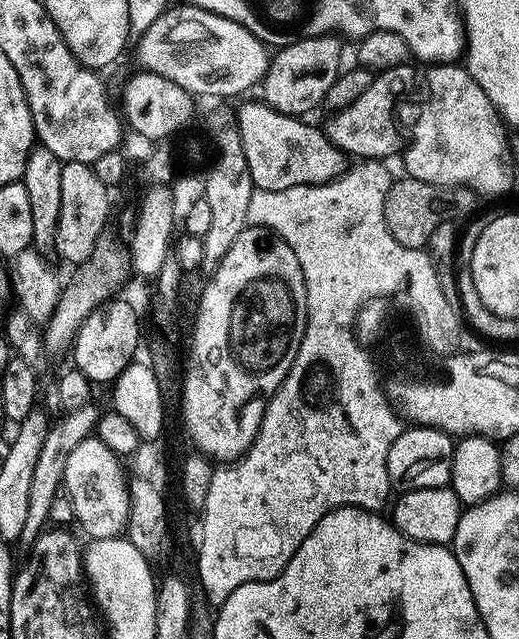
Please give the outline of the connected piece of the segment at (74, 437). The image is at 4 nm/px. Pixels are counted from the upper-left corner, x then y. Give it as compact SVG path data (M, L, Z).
M93 402L84 404L79 410L62 415L63 418L58 423L55 422L46 434L39 460L37 460L37 466L35 466L35 473L33 473L33 479L31 480L27 519L17 539L17 544L21 547L28 548L28 550L32 549L38 537L42 535L45 528L43 526L49 520L51 502L59 494L64 481L67 457L70 456L71 451L75 450L75 446L79 442L88 439L96 431L101 410L95 404Z

